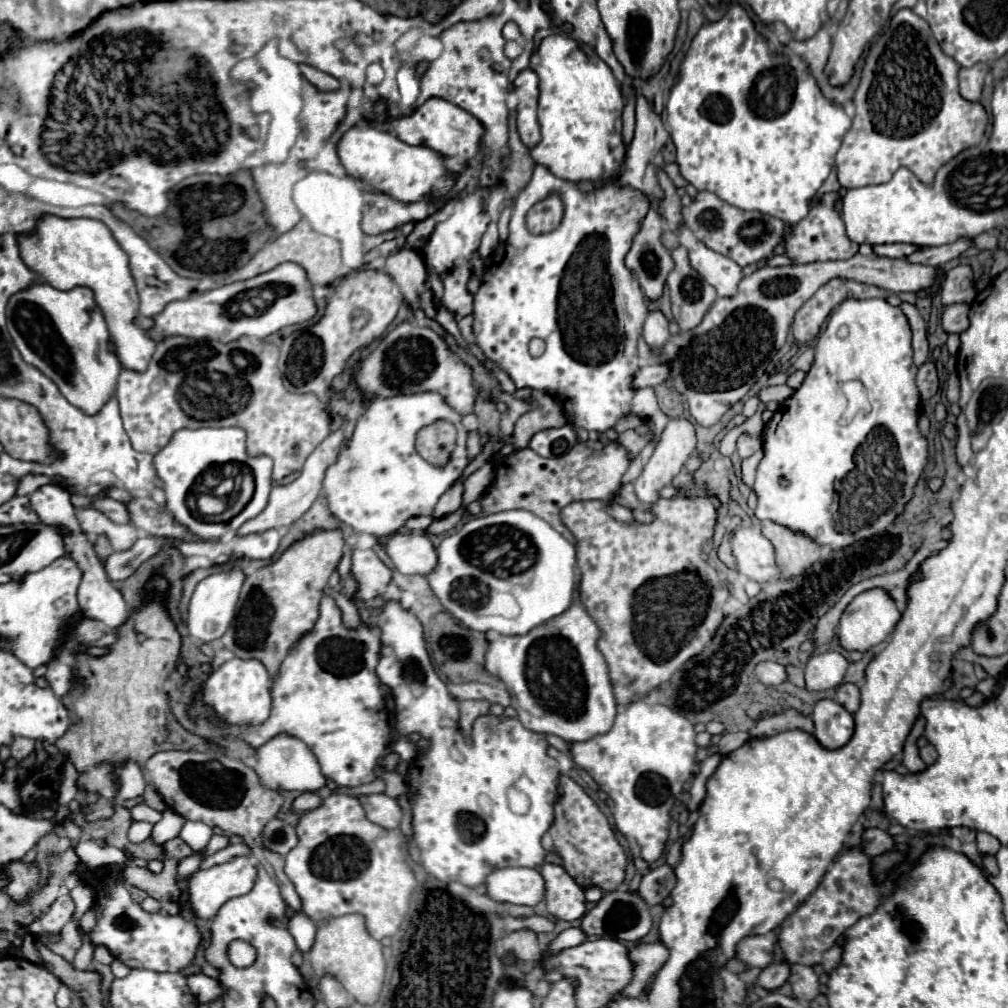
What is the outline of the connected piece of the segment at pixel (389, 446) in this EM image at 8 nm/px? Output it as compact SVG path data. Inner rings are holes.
M423 391L423 393L395 395L395 397L377 397L367 407L363 417L357 421L351 439L347 439L343 443L343 447L341 447L341 451L337 455L337 461L333 465L329 465L329 469L325 471L321 495L325 497L331 515L335 519L339 519L343 525L351 527L355 533L369 533L369 535L375 535L379 539L391 537L411 517L419 517L419 515L433 517L433 509L435 509L439 497L453 483L457 483L461 479L465 467L469 465L467 445L465 443L467 443L467 431L461 425L461 415L453 407L449 407L439 393ZM439 419L445 419L445 421L455 425L455 429L457 429L457 447L451 453L447 465L433 467L423 457L419 457L419 453L415 451L415 437L423 427L427 427L427 425L431 425L431 423L435 423Z

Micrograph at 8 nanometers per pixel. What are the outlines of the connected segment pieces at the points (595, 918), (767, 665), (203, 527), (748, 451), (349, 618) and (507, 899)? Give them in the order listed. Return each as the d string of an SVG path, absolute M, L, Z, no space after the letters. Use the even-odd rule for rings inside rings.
M625 887L615 889L613 893L605 893L603 899L581 919L581 929L587 935L613 937L613 939L625 941L625 943L637 943L639 939L643 939L649 933L651 925L653 925L653 921L651 921L647 901L637 891L629 891Z
M763 661L755 667L755 675L763 685L779 685L787 679L785 667L775 661Z
M239 427L181 429L173 435L173 441L169 441L169 445L165 449L161 449L159 455L155 455L153 465L155 465L155 471L161 479L161 483L163 483L163 491L167 495L167 509L195 537L205 539L205 541L219 539L229 531L237 531L245 521L249 521L257 513L261 513L265 509L267 501L269 501L269 493L271 493L271 487L273 487L273 479L271 479L273 461L265 455L251 457L247 453L247 447L245 447L245 431L239 429ZM239 463L249 467L249 471L255 479L255 493L253 493L251 501L239 513L235 513L233 517L225 517L225 511L221 515L199 513L197 497L201 495L199 485L203 485L203 477L209 477L209 481L205 481L207 485L219 485L225 479L235 479L235 477L239 477Z
M745 433L737 439L737 453L739 453L743 459L749 457L749 455L753 455L757 449L761 449L761 441L759 441L759 439L753 439L753 437L745 435Z
M337 589L327 591L327 593L337 601L339 609L343 611L343 623L345 623L349 629L355 629L355 627L361 623L361 617L359 617L359 613L357 613L357 607L355 607L347 597L343 597Z
M527 867L493 869L485 881L487 897L497 903L537 905L543 899L541 873Z

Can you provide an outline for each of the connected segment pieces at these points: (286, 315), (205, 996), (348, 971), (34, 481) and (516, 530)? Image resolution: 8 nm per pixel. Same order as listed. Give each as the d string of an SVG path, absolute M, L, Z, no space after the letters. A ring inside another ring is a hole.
M281 263L277 269L271 269L269 273L229 283L209 293L189 297L185 301L171 301L155 317L155 327L149 331L149 335L153 339L183 335L193 339L215 339L221 343L231 343L245 335L265 339L285 327L303 325L311 321L315 315L317 303L305 269L297 263Z
M203 973L187 977L187 985L189 985L191 993L197 997L199 1003L211 1003L223 993L221 983L217 979L211 979L211 977L203 975Z
M353 913L317 921L317 939L309 951L309 961L317 977L321 977L321 973L333 973L333 977L337 977L341 985L345 985L355 1001L373 1005L379 999L385 979L383 945L369 935L363 915Z
M29 475L29 477L25 477L21 481L21 489L17 491L17 495L29 495L29 493L33 493L35 489L39 489L45 483L47 483L45 477L33 477L33 475Z
M503 511L471 517L461 531L443 539L437 551L439 563L437 569L427 575L429 585L443 607L473 631L525 635L549 619L565 613L573 605L573 591L577 585L575 547L547 521L529 511Z

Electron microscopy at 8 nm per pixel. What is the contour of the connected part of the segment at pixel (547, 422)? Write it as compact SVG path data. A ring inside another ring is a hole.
M537 393L535 397L537 407L529 413L525 413L523 419L519 419L515 423L515 433L513 433L513 443L523 449L527 447L529 439L543 429L551 429L551 427L561 427L567 423L565 413L561 409L559 403L555 403L555 399L549 393Z

